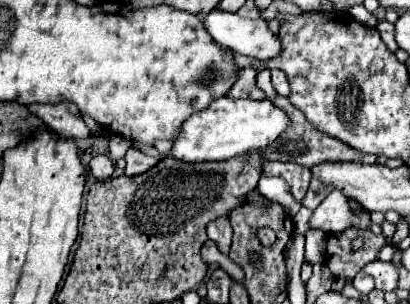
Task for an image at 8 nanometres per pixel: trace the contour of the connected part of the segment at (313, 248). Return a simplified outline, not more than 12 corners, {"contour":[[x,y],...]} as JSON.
{"contour":[[316,229],[305,234],[308,263],[321,263],[327,234]]}

